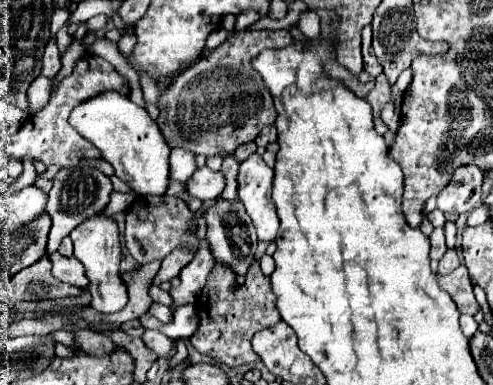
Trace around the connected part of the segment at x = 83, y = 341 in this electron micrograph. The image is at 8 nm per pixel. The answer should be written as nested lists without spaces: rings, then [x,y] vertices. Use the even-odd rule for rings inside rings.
[[[76,328],[76,330],[70,330],[70,332],[72,332],[74,340],[78,342],[78,346],[88,354],[102,354],[102,352],[110,354],[114,350],[114,342],[108,336],[96,332],[96,330]]]

